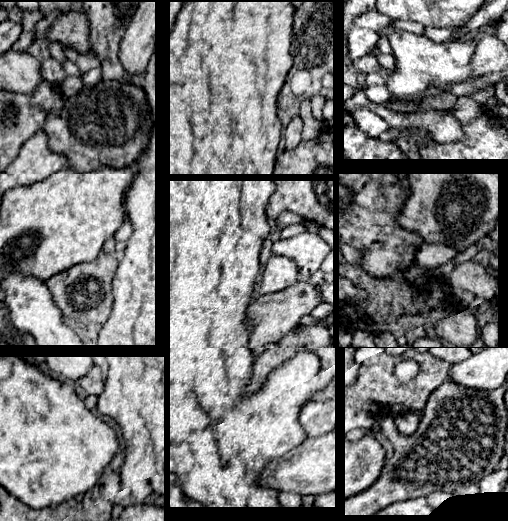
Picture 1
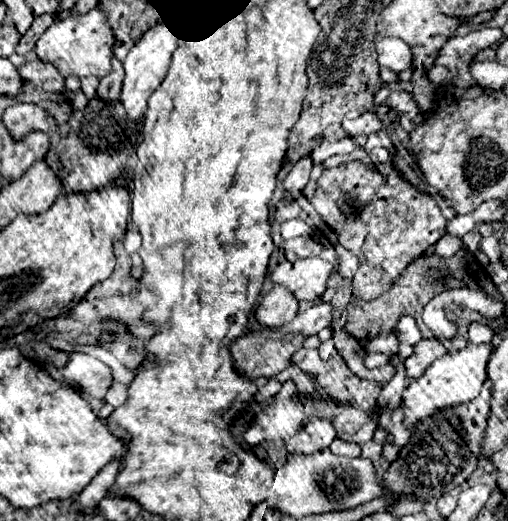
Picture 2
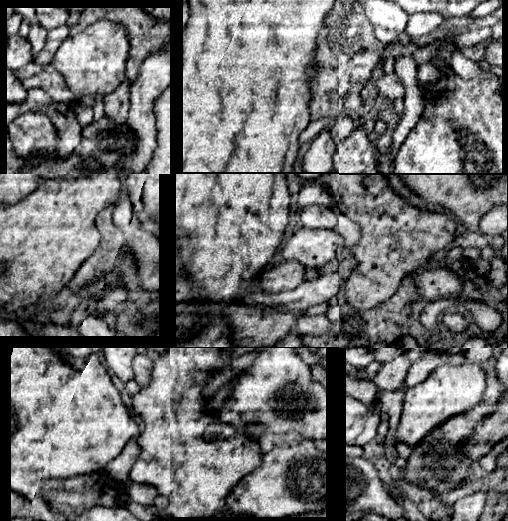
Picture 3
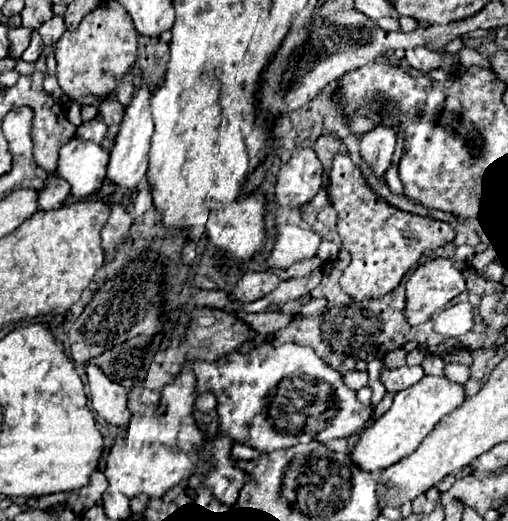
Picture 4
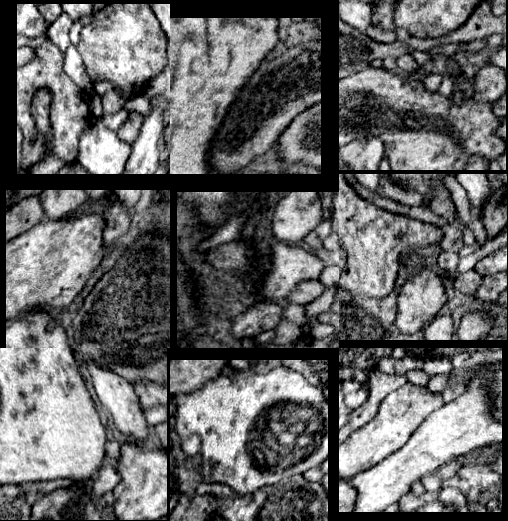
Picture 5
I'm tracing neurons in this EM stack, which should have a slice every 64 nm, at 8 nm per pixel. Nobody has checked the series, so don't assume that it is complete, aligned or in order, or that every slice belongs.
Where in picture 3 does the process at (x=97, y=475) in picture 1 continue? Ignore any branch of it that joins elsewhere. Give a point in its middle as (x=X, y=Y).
(x=30, y=421)

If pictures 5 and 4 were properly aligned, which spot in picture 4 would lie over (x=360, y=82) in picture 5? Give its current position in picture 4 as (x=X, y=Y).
(x=369, y=71)

